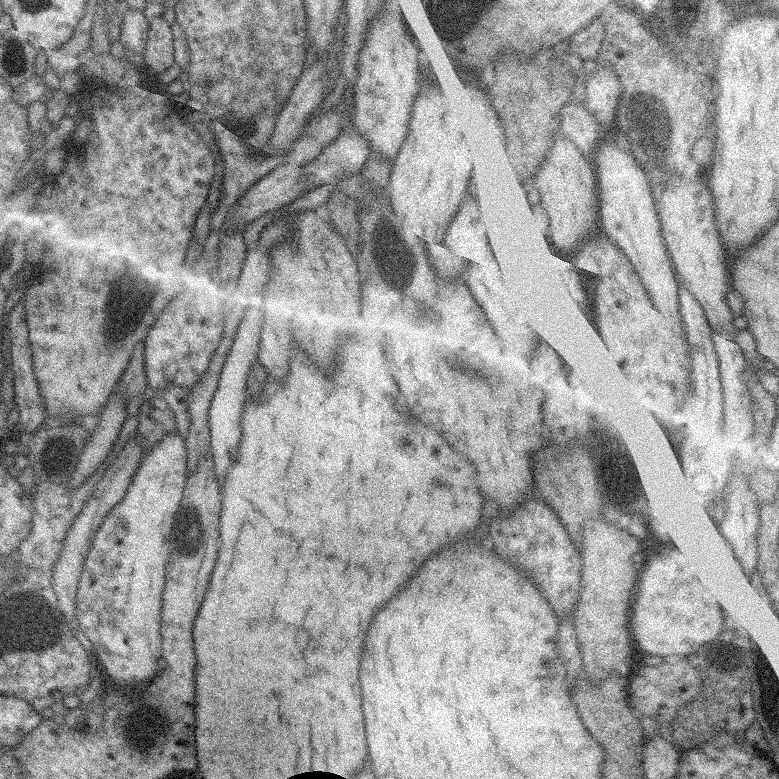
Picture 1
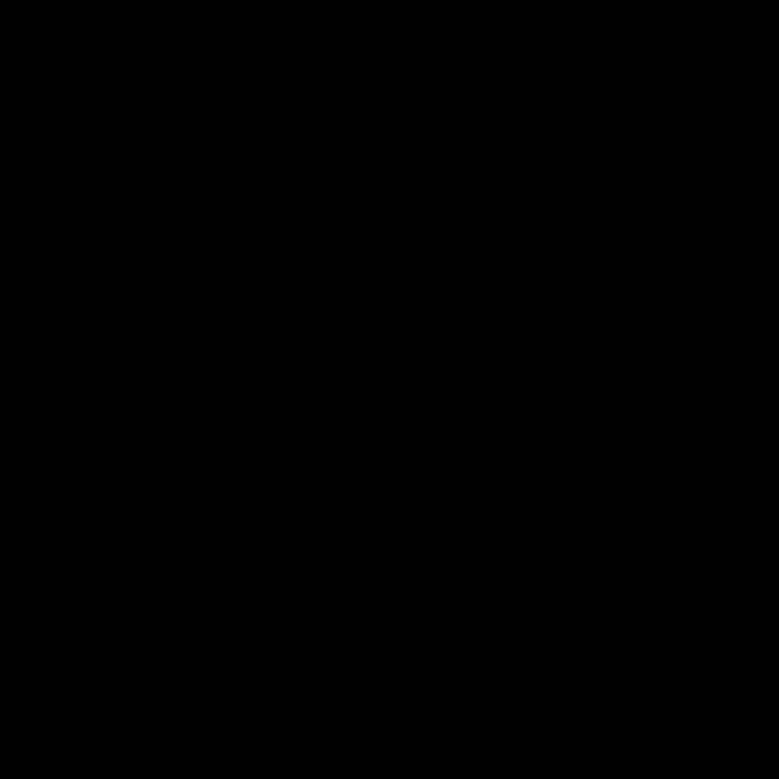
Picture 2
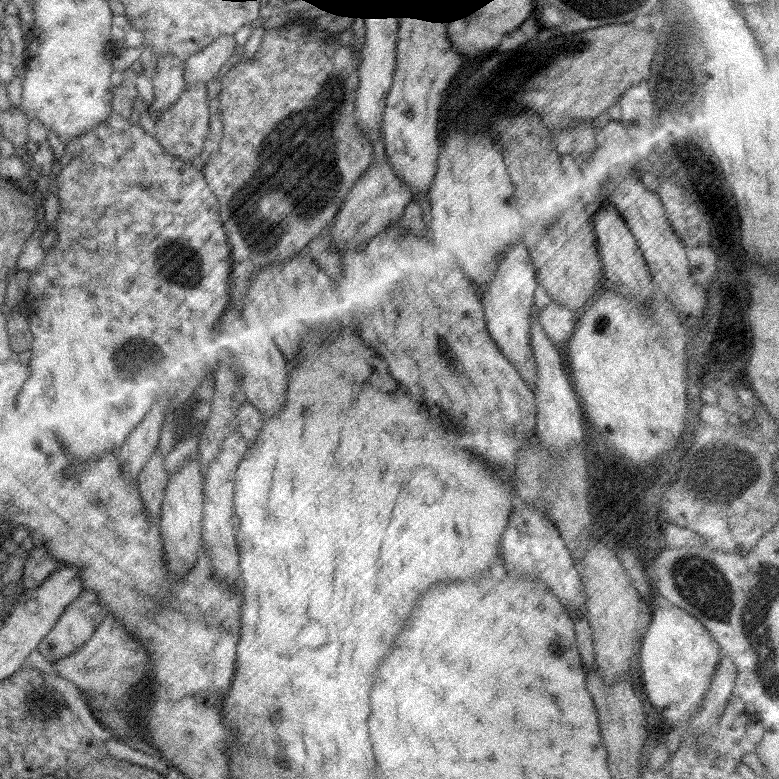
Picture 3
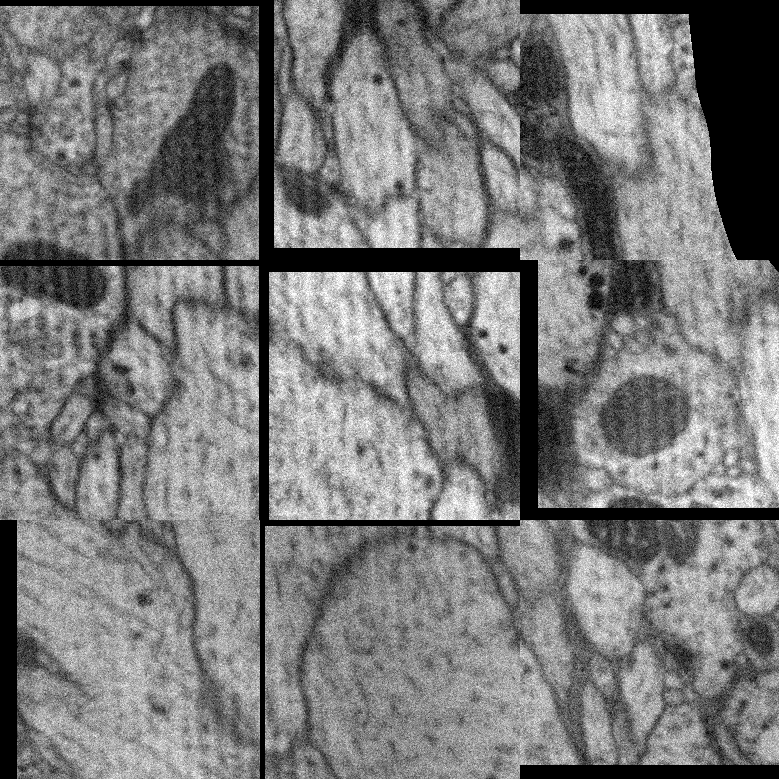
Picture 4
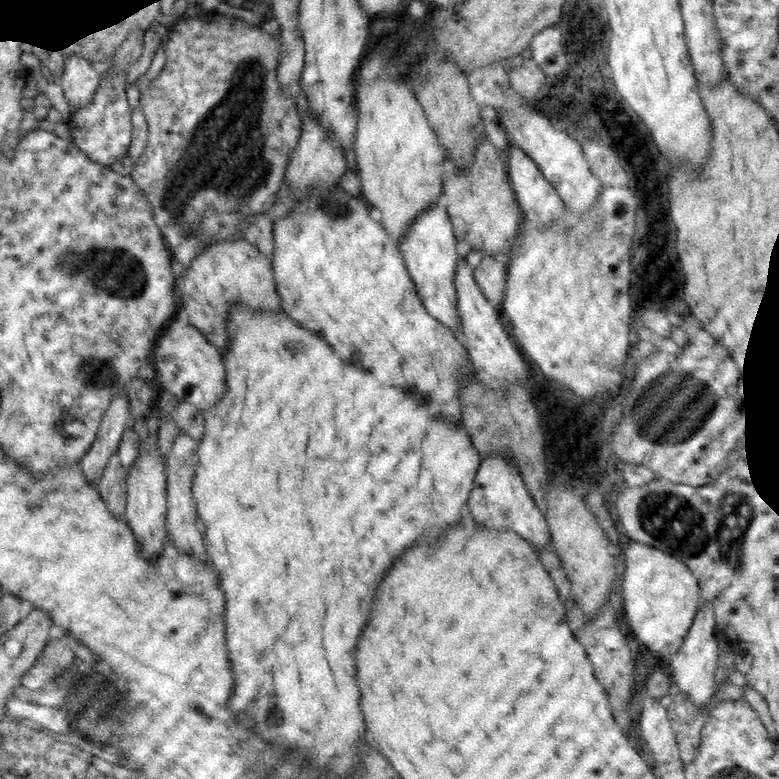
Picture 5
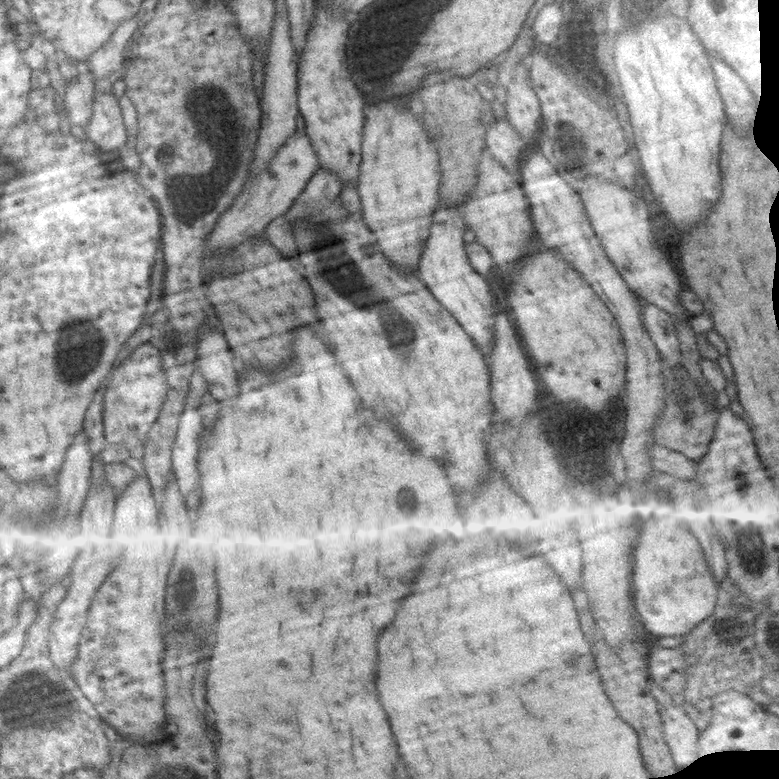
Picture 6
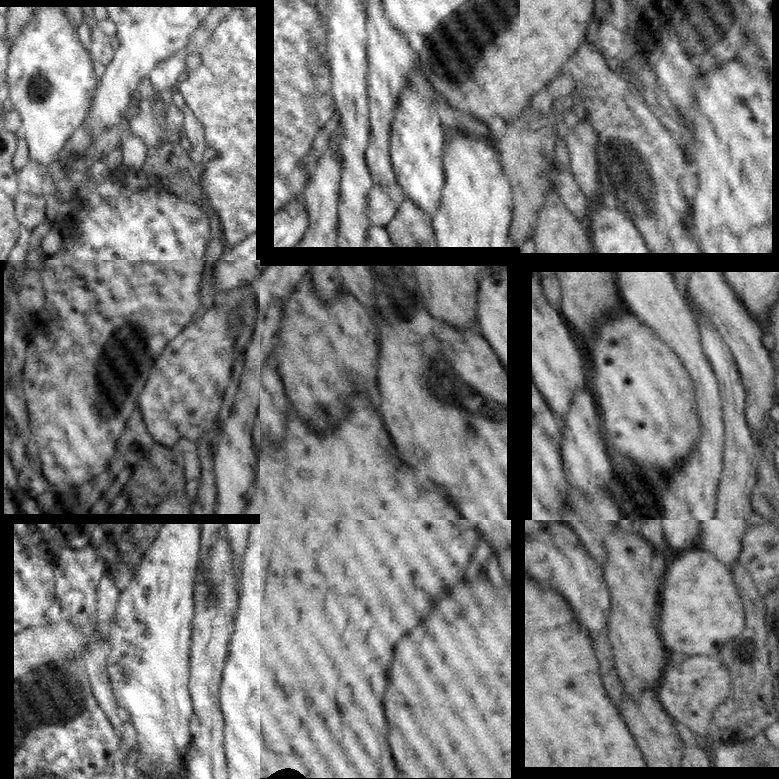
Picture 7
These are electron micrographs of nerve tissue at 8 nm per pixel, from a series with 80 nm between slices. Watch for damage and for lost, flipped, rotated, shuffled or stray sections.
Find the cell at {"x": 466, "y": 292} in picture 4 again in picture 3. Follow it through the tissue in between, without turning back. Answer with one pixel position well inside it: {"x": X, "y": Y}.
{"x": 557, "y": 321}

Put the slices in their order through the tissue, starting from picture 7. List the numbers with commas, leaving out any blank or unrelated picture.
7, 1, 6, 3, 5, 4

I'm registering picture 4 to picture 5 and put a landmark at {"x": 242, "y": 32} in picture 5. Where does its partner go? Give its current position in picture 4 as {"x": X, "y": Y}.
{"x": 209, "y": 44}

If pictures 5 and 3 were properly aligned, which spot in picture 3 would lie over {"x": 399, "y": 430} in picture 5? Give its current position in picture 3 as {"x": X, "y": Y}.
{"x": 446, "y": 452}

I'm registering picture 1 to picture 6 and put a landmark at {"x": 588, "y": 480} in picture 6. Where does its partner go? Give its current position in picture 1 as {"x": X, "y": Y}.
{"x": 621, "y": 490}

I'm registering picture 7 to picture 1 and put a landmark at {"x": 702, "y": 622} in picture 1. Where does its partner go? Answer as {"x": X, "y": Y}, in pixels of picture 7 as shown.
{"x": 720, "y": 618}

